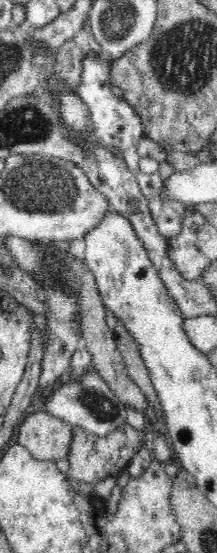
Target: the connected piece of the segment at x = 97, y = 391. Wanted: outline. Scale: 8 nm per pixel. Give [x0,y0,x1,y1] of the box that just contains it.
[43,369,126,438]

